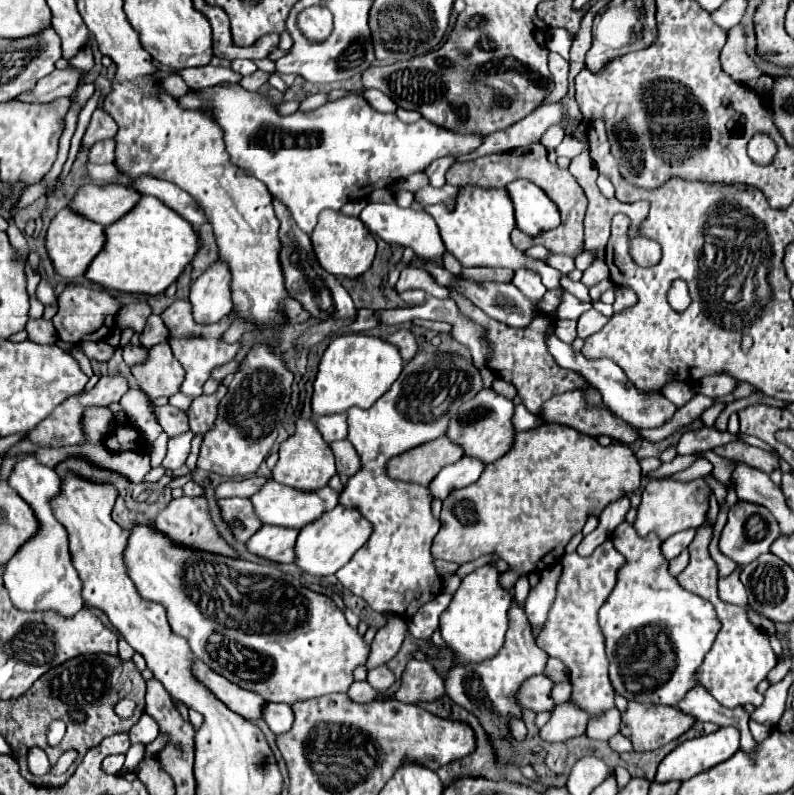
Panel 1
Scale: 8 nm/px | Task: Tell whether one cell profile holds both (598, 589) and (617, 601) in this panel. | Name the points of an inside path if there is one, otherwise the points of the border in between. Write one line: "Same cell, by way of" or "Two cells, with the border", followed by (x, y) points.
Two cells, with the border (621, 571), (618, 572), (616, 585), (613, 587), (610, 595), (602, 606), (599, 607), (597, 613), (598, 622)

